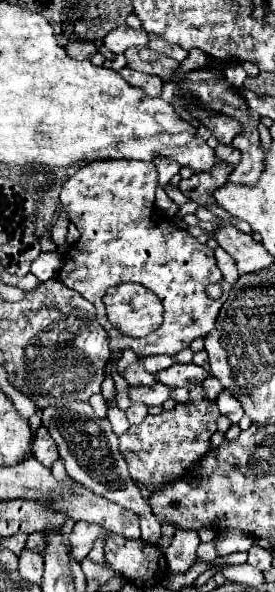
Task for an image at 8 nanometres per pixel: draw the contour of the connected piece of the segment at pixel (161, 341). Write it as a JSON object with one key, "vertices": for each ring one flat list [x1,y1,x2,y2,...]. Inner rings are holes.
{"vertices":[[103,160,103,162,93,162,93,164,79,168,63,184,63,190,61,190,63,210,67,212,69,220,81,232,81,238,69,246,69,250,65,254,65,264,63,264,57,280,61,280,67,288,71,288,75,292,81,292,81,296,95,306,97,320,107,330,109,342,111,342,111,360,107,360,107,366,105,366,107,376,111,376,111,372,113,372,115,356,119,352,123,352,125,348,133,350,141,360,151,354,173,356,179,350,187,348,191,344,191,340,195,340,199,336,207,336,211,332,211,328,215,326,217,314,219,314,221,306,225,304,229,290,231,290,231,284,223,282,223,276,217,268,213,250,207,244,201,244,197,238,193,238,187,230,177,228,171,220,165,220,157,214,157,208,153,204,155,188,157,188,155,164,137,162,137,160],[123,282,139,282,145,288,149,288,153,294,159,296,159,300,163,302,163,308,165,308,165,320,157,328,157,332,151,332,149,336,139,338,139,340,131,340,131,338,119,336,115,332,115,328,109,324,109,320,105,316,103,296,105,296,107,288,113,288],[215,282,221,282,221,286,223,286,221,298,209,298,205,294,205,288]]}

